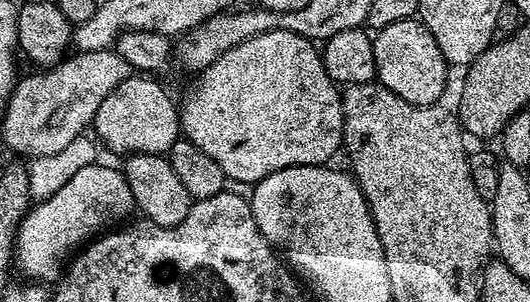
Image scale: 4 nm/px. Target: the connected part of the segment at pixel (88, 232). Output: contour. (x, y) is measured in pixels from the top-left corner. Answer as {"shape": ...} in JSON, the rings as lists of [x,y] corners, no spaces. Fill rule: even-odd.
{"shape":[[[102,165],[80,168],[60,192],[31,205],[22,217],[16,237],[16,266],[30,277],[27,279],[38,284],[53,283],[61,278],[64,267],[83,243],[131,217],[130,210],[135,209],[134,197],[125,173]]]}

